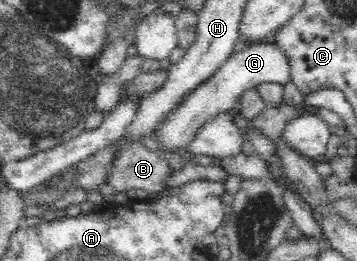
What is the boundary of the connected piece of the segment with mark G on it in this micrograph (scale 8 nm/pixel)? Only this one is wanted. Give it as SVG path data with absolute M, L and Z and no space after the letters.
M252 42L241 44L220 66L207 84L202 84L190 97L187 97L178 110L174 110L156 130L156 139L162 141L158 149L162 155L170 152L175 146L187 149L191 136L199 126L218 111L230 111L236 105L242 92L265 83L277 83L282 86L291 80L290 63L284 49L275 42Z

